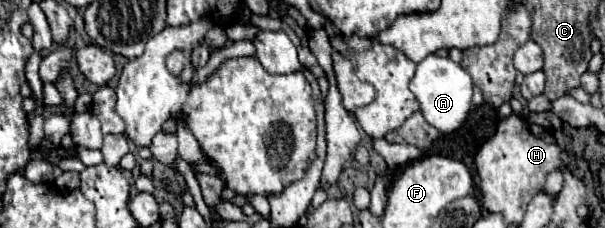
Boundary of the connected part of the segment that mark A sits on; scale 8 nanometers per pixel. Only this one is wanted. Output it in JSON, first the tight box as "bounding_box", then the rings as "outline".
{"bounding_box":[410,54,472,134],"outline":[[[434,54],[426,56],[416,66],[416,72],[410,80],[410,90],[414,92],[426,122],[444,134],[460,128],[460,124],[468,116],[468,110],[472,104],[472,78],[468,72],[462,70],[460,64],[452,62],[450,58],[442,58]]]}

